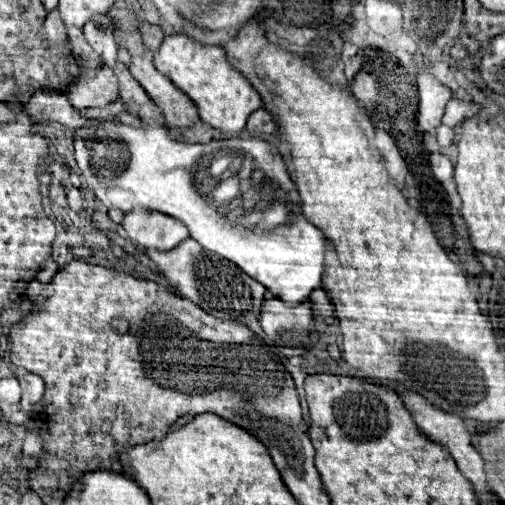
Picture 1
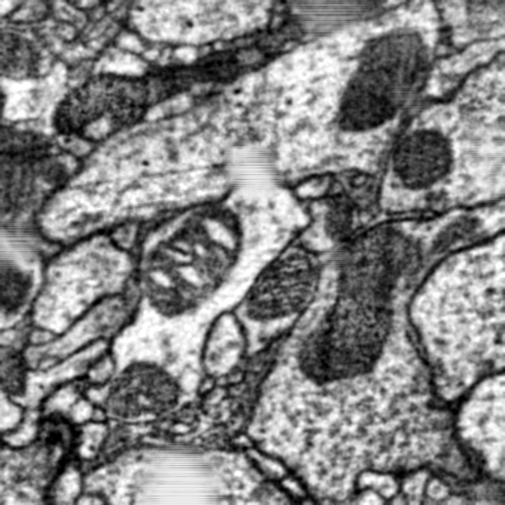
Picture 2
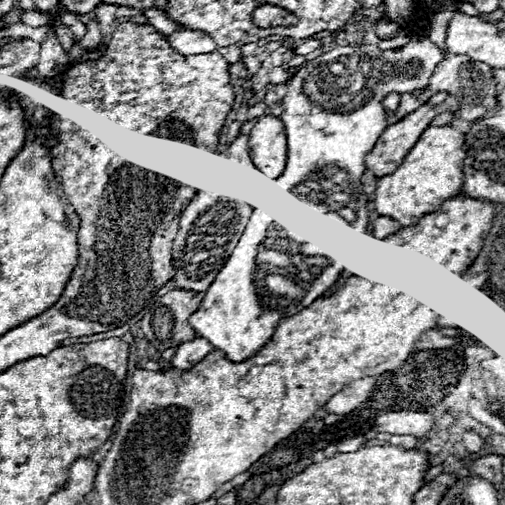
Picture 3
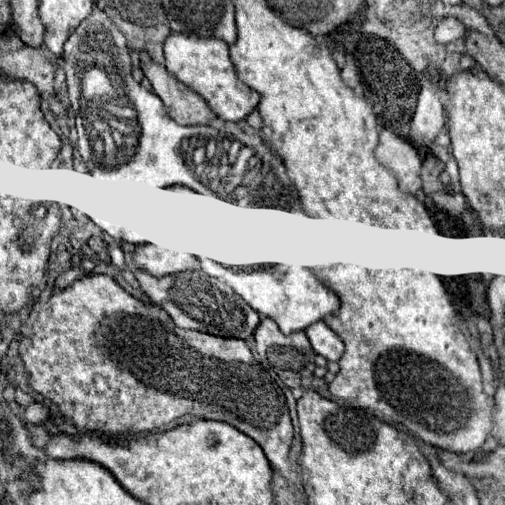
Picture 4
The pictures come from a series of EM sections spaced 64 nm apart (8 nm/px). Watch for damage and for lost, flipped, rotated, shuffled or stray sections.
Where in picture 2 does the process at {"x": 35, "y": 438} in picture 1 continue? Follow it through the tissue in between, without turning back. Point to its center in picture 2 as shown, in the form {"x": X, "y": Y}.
{"x": 437, "y": 489}

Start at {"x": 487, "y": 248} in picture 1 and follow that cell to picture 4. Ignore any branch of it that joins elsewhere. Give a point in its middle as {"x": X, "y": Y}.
{"x": 498, "y": 137}

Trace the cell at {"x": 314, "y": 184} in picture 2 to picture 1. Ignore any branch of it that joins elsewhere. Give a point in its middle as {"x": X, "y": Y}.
{"x": 324, "y": 308}

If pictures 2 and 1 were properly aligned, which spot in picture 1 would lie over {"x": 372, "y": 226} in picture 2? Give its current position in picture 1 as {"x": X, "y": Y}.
{"x": 288, "y": 370}

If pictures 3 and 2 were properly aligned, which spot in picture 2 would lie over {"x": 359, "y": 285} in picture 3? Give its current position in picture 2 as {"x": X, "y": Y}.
{"x": 141, "y": 217}

